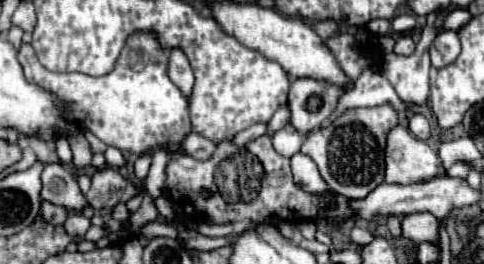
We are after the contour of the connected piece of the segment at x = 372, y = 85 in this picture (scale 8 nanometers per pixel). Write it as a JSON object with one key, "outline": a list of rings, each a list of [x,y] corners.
{"outline":[[[375,68],[365,70],[359,80],[355,82],[355,86],[345,92],[337,104],[337,110],[331,114],[331,120],[337,118],[341,112],[349,110],[349,108],[359,108],[359,106],[379,106],[391,102],[399,112],[401,110],[409,110],[409,104],[405,104],[393,90],[393,86],[387,82],[387,78],[383,78],[381,72],[377,72]]]}

